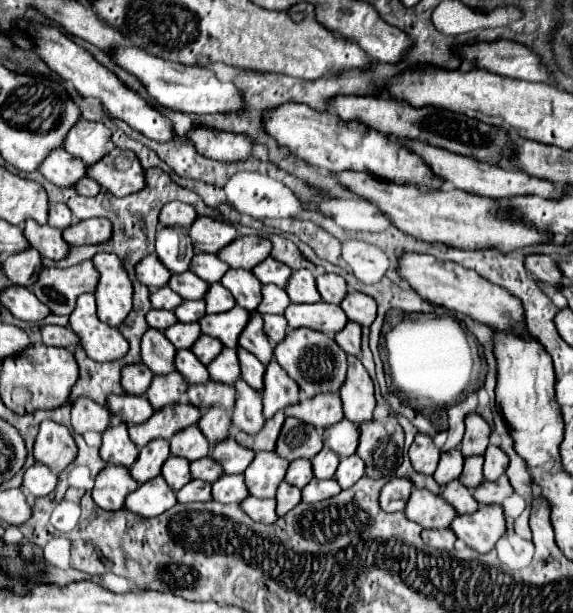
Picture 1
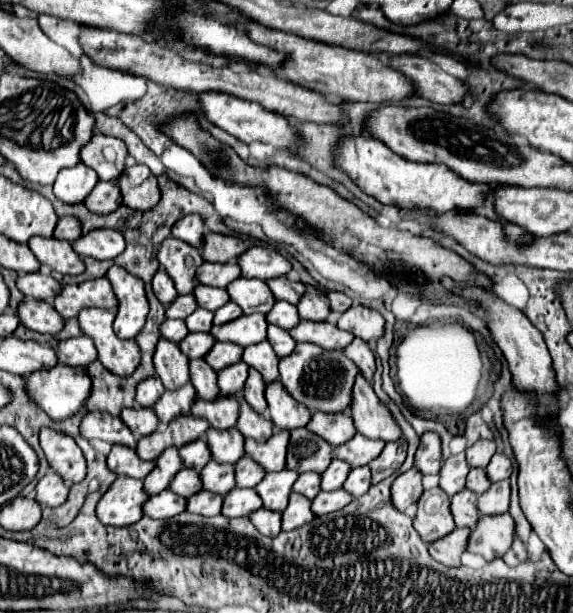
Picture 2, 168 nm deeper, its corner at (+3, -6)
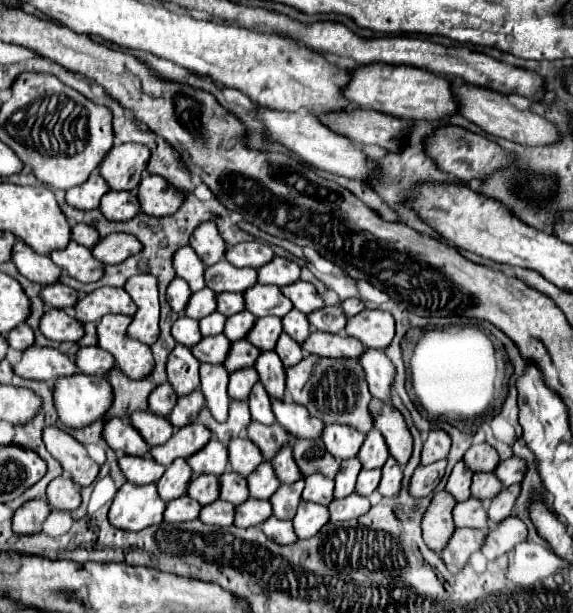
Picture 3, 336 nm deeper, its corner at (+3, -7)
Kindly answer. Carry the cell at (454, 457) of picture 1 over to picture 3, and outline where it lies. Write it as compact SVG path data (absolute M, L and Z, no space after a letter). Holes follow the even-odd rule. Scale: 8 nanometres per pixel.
M459 460L453 468L453 472L449 474L447 478L447 484L445 484L445 490L457 500L457 502L463 502L471 496L469 492L469 486L471 486L471 476L473 472L469 472L469 468L465 466L463 460Z

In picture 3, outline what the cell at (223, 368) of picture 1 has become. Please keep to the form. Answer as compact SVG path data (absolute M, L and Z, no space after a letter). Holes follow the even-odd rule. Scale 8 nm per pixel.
M241 368L229 376L229 398L247 400L253 384L257 382L255 368Z

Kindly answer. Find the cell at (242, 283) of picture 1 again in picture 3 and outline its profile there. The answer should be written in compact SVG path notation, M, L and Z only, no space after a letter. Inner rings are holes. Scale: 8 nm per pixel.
M253 284L251 288L245 290L243 298L245 298L245 308L257 318L261 318L261 316L279 316L281 318L293 308L293 304L289 304L289 300L275 286Z

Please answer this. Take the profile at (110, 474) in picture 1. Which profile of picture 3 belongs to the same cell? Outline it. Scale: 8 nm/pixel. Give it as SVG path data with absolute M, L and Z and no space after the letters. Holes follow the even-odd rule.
M125 482L109 508L109 522L121 530L141 530L163 520L165 502L157 496L155 484L131 484Z

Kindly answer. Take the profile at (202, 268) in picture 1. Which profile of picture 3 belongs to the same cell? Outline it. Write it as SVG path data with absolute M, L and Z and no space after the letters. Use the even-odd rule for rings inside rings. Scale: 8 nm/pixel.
M221 260L205 268L205 282L213 292L245 292L257 282L257 270L233 268L227 260Z

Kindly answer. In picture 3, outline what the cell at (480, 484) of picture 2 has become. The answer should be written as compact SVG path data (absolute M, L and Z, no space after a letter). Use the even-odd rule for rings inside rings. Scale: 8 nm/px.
M479 472L473 474L473 482L471 482L471 494L479 500L491 500L493 496L497 496L497 492L501 492L503 484L497 480L495 474L489 472Z

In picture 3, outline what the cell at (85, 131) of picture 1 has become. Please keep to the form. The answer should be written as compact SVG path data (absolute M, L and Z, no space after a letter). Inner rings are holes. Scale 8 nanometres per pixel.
M115 144L99 166L99 174L111 190L137 190L141 174L149 160L149 148L143 144Z

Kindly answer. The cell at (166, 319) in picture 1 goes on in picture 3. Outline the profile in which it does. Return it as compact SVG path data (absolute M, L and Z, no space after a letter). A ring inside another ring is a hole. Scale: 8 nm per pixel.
M181 316L181 318L173 324L171 334L173 334L173 338L177 340L177 344L183 344L183 346L187 346L187 348L191 348L193 344L197 344L197 342L201 340L201 332L199 332L197 320L187 318L187 316Z

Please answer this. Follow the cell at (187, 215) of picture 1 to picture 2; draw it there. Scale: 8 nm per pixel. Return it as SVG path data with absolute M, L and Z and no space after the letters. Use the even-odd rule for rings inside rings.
M187 215L185 219L181 219L173 225L171 233L173 233L173 237L201 249L207 229L205 229L205 221L199 215Z

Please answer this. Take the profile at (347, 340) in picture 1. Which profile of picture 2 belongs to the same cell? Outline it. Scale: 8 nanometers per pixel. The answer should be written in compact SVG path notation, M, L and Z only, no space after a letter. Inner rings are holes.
M353 339L353 343L345 349L345 355L361 369L361 375L371 381L375 373L375 353L369 349L367 341L363 339Z

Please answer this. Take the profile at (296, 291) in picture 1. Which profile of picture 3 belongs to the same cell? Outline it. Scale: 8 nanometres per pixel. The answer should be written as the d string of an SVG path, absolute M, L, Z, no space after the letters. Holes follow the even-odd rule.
M325 306L325 308L319 308L319 310L311 312L311 314L307 314L307 320L309 320L313 330L337 334L337 332L341 332L345 328L347 316L343 314L341 306Z

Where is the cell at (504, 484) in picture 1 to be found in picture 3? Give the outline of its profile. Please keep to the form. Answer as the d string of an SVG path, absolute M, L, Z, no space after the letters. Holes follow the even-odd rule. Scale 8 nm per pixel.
M513 484L513 486L503 488L503 490L487 504L489 520L491 520L491 522L501 522L501 520L505 520L505 518L511 514L511 508L513 508L517 496L519 496L519 484Z

